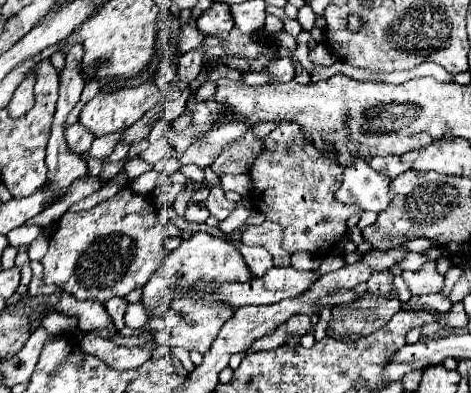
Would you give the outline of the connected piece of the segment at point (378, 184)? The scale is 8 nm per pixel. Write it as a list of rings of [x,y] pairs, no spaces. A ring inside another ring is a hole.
[[[353,156],[351,164],[343,170],[343,184],[335,196],[343,204],[379,214],[393,200],[391,178],[383,172],[375,172],[365,158]]]

